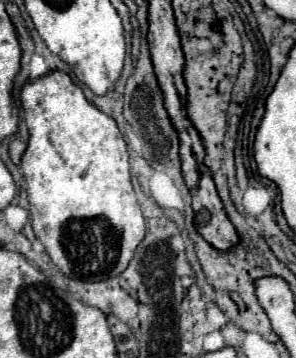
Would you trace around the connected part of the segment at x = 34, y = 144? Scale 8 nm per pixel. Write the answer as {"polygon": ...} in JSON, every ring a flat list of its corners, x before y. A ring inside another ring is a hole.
{"polygon":[[52,70,42,78,28,80,20,90,20,100,30,132,20,168,28,186,36,238,44,244,50,260,70,278,98,282,118,276,126,270,136,246,144,240,146,222,130,184,128,148,114,118,90,104,82,90,62,70]]}

